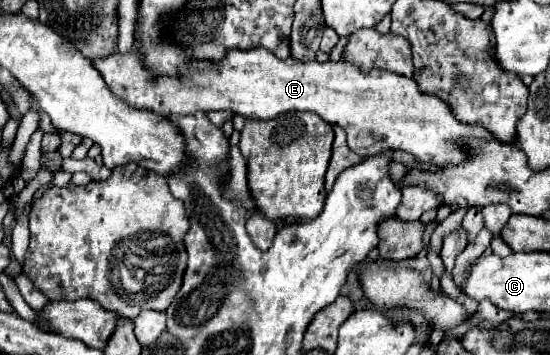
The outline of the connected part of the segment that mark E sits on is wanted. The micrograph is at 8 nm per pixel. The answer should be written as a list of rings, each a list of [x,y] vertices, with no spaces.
[[[263,47],[251,51],[227,51],[227,59],[215,63],[211,71],[197,71],[187,79],[147,79],[135,51],[125,55],[113,53],[95,59],[93,65],[101,71],[109,89],[135,109],[149,109],[159,115],[195,115],[199,111],[233,111],[245,119],[275,119],[287,111],[311,111],[323,121],[341,125],[347,133],[347,145],[361,157],[375,155],[383,149],[399,149],[415,155],[419,161],[429,161],[439,167],[455,167],[469,159],[465,141],[473,135],[493,141],[495,137],[485,127],[461,123],[443,99],[435,99],[419,91],[415,79],[391,73],[363,73],[355,65],[343,61],[295,61],[277,59]]]

